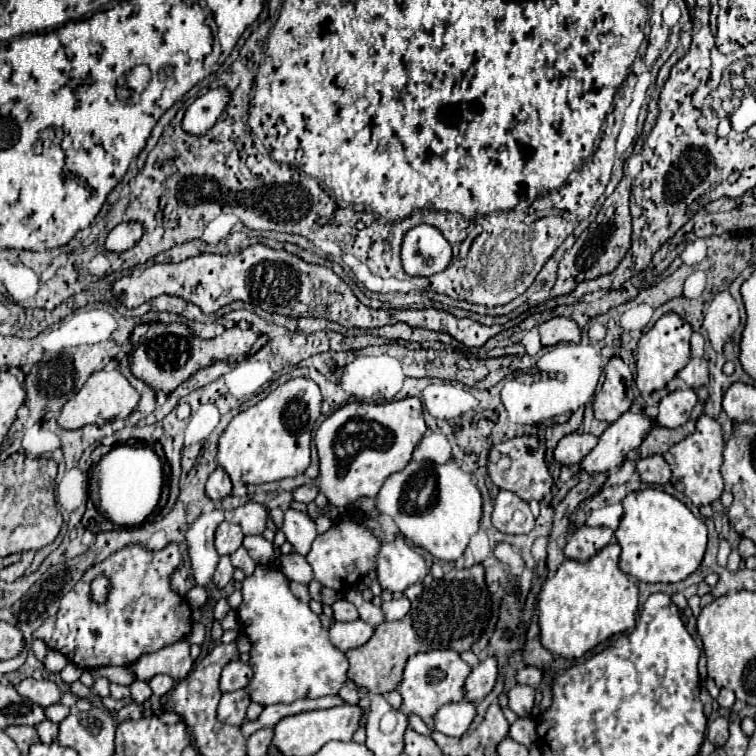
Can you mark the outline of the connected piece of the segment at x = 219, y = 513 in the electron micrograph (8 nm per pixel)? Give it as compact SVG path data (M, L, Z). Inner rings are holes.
M211 510L197 518L197 522L187 532L189 556L193 564L193 578L199 586L211 584L213 572L219 562L219 554L213 544L213 534L217 526L225 520L223 510Z

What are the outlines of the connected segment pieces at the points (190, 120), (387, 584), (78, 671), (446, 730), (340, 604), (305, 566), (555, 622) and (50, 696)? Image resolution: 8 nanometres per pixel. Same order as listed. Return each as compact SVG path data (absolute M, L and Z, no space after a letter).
M227 88L209 90L207 94L199 96L187 108L187 112L181 120L181 128L193 136L205 136L215 126L215 122L227 108L229 100L231 100L231 94Z
M395 538L391 546L381 546L377 556L377 582L389 592L403 592L405 588L421 582L427 574L425 560L419 552Z
M69 662L69 664L61 670L61 678L63 678L63 682L67 682L67 684L73 684L75 680L79 680L81 674L83 674L83 668L79 668L79 666L73 664L73 662Z
M471 700L451 702L435 714L435 730L447 736L461 736L477 716L477 704Z
M337 600L331 608L333 608L333 614L335 614L337 622L353 622L353 620L359 618L357 608L349 600Z
M291 552L291 554L281 554L277 558L277 564L281 568L281 572L293 580L293 582L301 582L301 584L309 584L313 580L313 570L309 566L309 562L305 560L305 556Z
M613 540L589 562L565 560L553 578L547 578L537 598L539 638L555 656L581 658L613 634L633 630L637 620L637 584L619 568L621 548Z
M25 678L19 682L17 692L21 696L27 696L31 702L39 704L41 708L47 708L51 704L57 704L61 698L61 690L55 682L51 680L33 680L33 678Z

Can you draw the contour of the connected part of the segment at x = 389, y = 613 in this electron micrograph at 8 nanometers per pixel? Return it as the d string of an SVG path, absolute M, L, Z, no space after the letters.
M403 596L399 600L391 600L391 602L383 602L383 612L387 620L401 620L407 612L409 612L409 600Z

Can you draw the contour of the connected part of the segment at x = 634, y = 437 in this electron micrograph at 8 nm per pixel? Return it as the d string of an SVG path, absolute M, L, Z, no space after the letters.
M625 412L601 434L597 446L581 460L581 472L599 474L619 468L627 452L639 448L651 426L651 418L643 412Z

